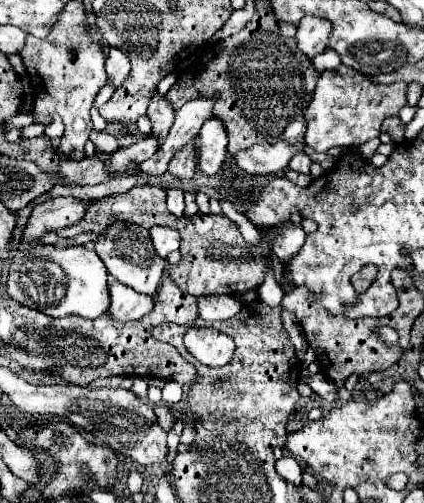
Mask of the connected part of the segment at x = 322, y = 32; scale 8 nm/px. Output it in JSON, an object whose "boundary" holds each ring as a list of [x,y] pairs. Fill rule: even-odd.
{"boundary":[[[307,16],[301,20],[301,24],[297,26],[297,46],[299,50],[313,60],[317,54],[321,54],[327,48],[329,42],[329,32],[331,32],[331,24],[327,24],[325,20]]]}

